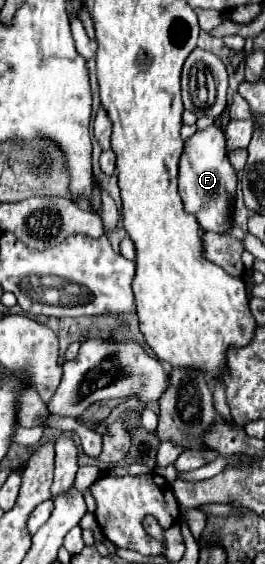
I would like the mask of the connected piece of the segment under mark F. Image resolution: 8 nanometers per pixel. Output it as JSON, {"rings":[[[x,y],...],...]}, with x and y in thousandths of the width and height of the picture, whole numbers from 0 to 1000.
{"rings":[[[826,223],[743,230],[713,248],[675,287],[675,344],[698,372],[736,379],[766,411],[857,411],[872,404],[872,355],[887,348],[894,309],[857,280],[849,234]]]}

